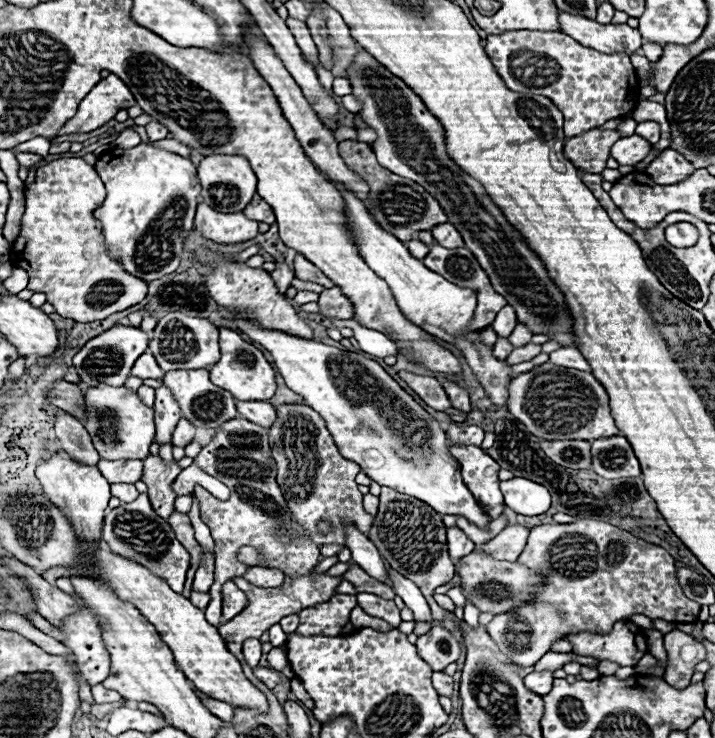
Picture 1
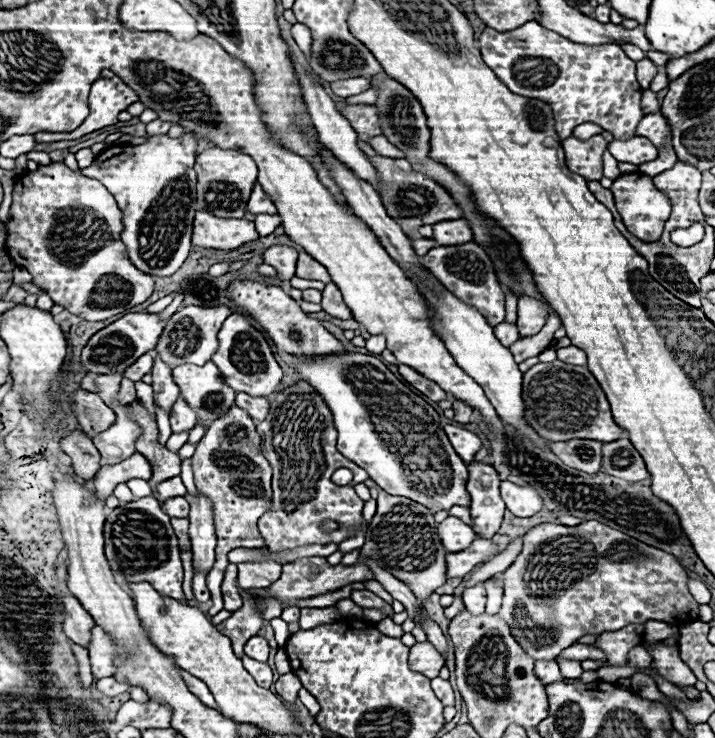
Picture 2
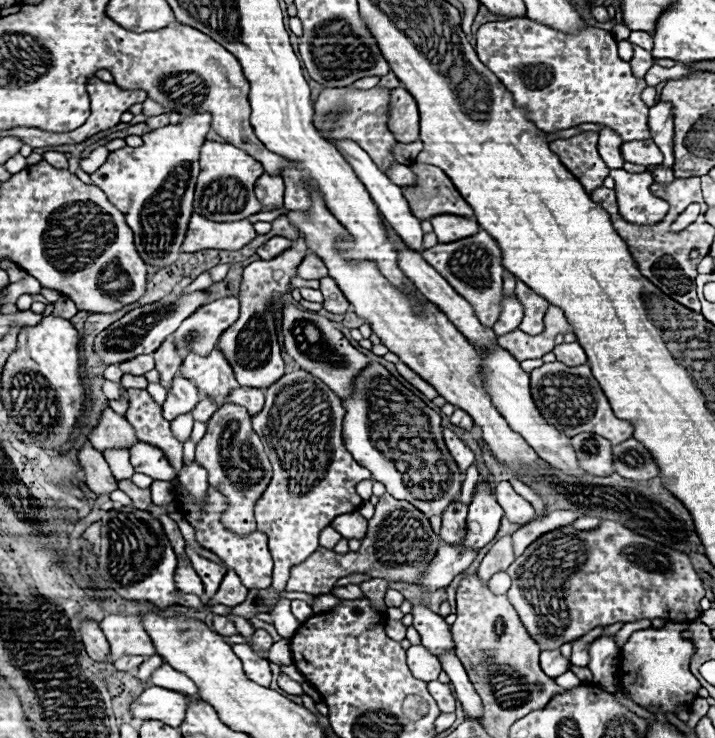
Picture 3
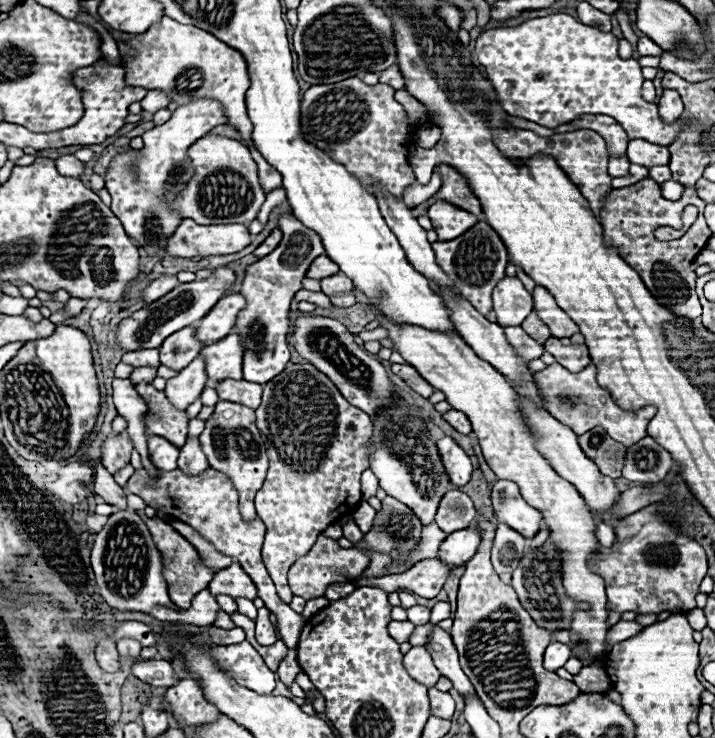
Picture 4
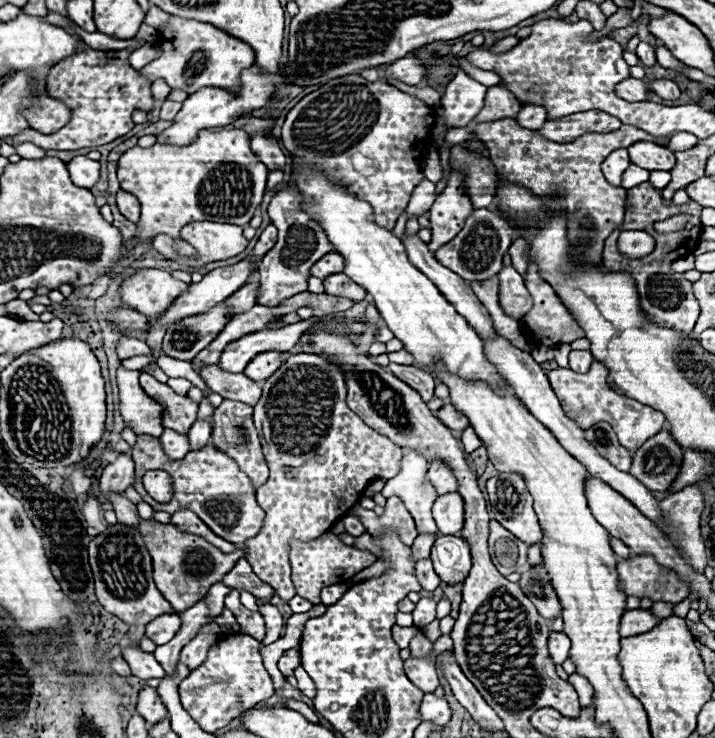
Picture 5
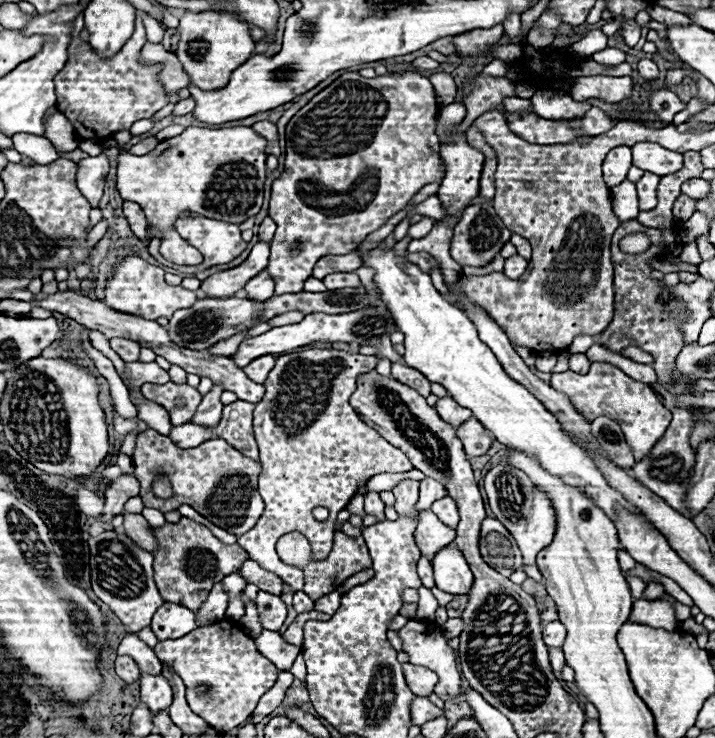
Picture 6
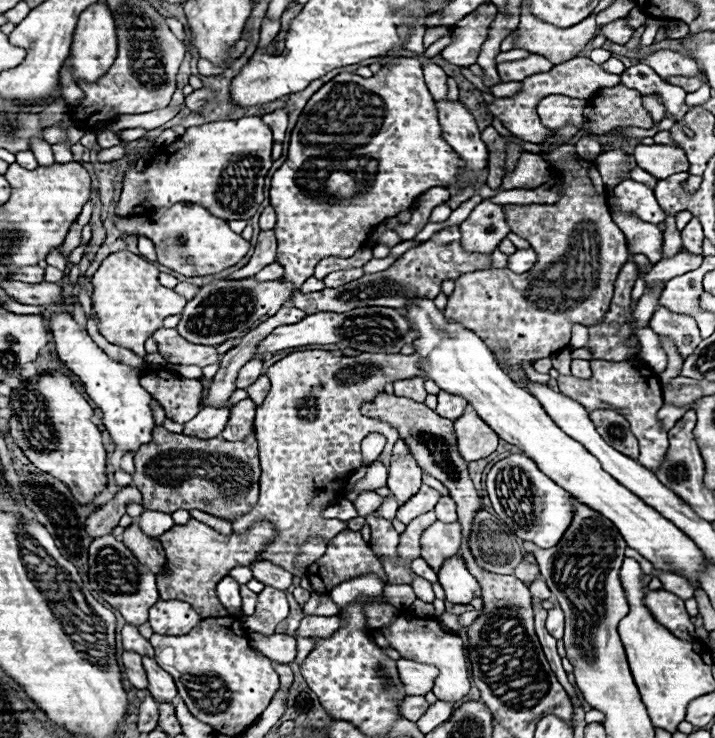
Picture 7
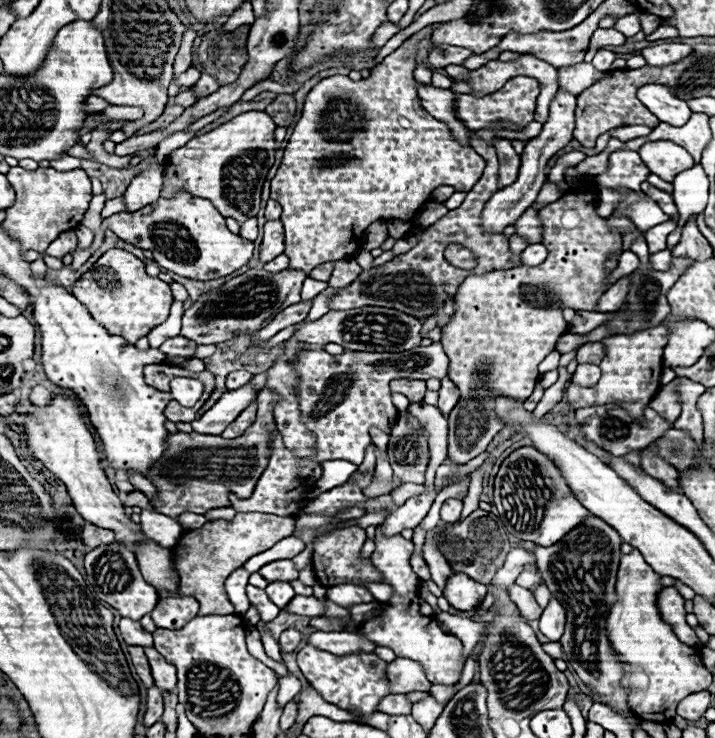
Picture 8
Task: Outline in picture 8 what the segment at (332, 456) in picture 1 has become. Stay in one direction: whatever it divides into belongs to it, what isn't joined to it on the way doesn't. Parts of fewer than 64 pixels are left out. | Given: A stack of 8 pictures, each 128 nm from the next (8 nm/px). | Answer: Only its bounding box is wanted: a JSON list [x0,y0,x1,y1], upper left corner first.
[232,342,450,516]

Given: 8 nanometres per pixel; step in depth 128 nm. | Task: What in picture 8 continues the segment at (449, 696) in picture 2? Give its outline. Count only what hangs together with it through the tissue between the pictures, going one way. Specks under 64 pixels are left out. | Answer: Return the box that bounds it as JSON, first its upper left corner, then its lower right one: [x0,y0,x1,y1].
[378,694,412,714]

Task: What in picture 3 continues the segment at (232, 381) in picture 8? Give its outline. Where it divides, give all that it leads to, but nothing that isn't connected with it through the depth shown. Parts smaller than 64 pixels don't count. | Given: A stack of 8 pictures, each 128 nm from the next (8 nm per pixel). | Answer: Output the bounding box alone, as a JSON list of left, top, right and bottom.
[218,234,310,390]

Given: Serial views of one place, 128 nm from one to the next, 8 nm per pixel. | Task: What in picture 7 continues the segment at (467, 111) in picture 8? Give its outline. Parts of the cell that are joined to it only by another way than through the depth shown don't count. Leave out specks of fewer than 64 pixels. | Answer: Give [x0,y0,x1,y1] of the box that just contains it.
[484,56,620,142]

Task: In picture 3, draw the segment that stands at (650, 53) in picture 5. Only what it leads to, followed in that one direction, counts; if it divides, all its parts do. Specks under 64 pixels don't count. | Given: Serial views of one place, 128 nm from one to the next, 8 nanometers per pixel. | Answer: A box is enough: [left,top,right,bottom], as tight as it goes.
[628,32,654,50]

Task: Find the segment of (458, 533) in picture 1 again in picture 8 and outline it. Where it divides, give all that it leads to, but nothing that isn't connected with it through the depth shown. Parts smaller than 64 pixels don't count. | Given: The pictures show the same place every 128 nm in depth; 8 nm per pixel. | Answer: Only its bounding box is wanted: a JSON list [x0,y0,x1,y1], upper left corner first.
[440,498,462,522]

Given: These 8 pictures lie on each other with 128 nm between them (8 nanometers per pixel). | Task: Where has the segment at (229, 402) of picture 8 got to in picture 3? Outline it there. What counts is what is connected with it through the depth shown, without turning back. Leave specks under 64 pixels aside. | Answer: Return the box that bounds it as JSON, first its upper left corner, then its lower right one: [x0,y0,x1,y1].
[130,442,176,480]

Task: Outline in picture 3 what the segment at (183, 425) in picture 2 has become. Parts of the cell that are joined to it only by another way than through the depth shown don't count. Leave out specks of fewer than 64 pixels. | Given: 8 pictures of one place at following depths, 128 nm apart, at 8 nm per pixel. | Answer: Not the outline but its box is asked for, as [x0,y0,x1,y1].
[162,374,200,420]

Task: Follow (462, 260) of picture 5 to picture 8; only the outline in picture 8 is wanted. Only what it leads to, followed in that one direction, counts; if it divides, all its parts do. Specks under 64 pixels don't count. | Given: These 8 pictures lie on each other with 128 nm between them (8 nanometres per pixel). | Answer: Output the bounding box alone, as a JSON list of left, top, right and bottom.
[482,90,576,232]

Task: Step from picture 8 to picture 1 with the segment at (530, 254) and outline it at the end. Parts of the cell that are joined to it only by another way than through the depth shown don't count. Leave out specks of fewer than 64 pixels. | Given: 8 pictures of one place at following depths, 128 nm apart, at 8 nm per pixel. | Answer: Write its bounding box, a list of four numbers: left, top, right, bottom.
[494,338,514,360]

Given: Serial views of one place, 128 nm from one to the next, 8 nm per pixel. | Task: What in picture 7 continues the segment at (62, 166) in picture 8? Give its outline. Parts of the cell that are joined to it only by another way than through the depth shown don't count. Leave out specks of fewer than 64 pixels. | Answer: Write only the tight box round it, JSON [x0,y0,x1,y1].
[52,144,72,164]

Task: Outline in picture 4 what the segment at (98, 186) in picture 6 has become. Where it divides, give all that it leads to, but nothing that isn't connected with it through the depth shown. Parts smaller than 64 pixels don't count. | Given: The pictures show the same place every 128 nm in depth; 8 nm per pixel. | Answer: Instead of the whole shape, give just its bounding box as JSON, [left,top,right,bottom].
[56,156,84,178]

